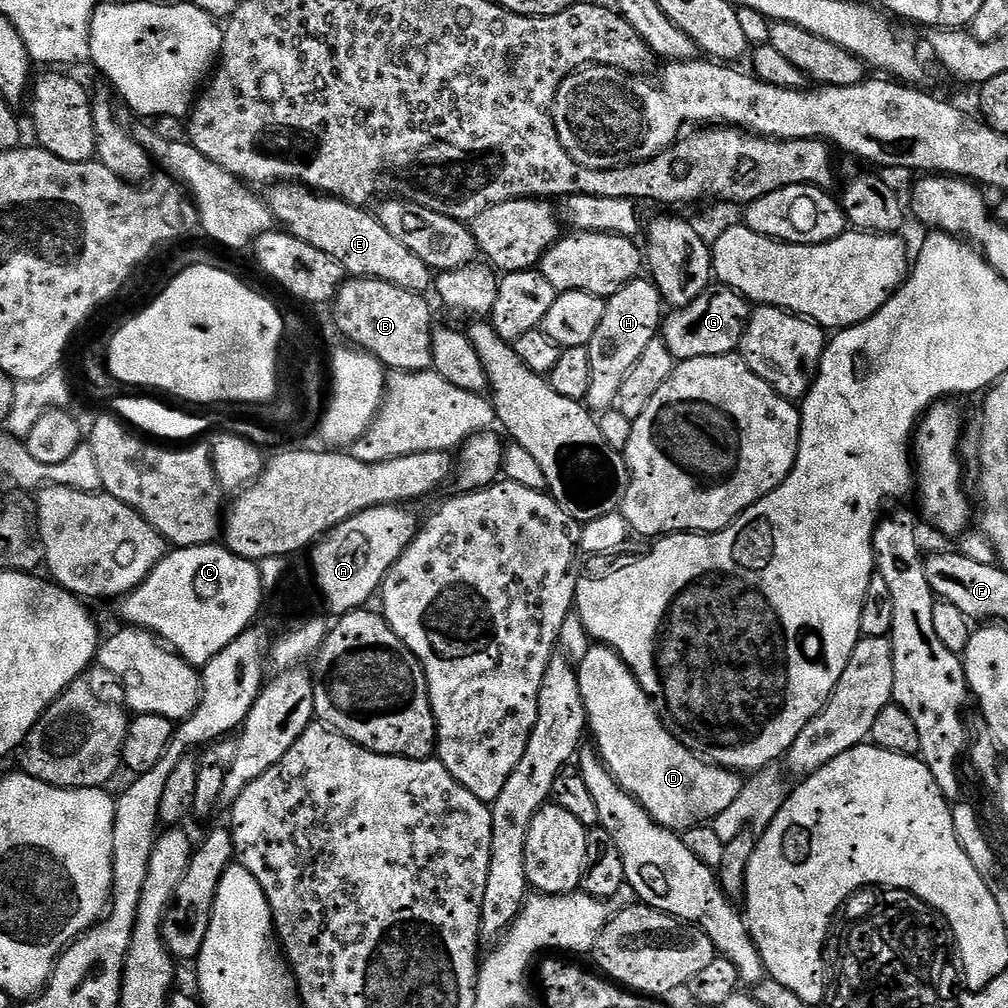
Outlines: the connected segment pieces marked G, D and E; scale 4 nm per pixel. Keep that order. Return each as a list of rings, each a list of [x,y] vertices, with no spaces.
[[[709,286],[705,292],[698,294],[694,302],[681,308],[673,308],[663,317],[662,338],[666,346],[670,346],[670,354],[676,361],[690,358],[710,358],[711,356],[730,356],[740,347],[740,339],[748,325],[750,315],[749,301],[745,300],[739,292],[723,286]]]
[[[593,643],[586,658],[582,658],[578,665],[578,682],[588,715],[587,731],[596,739],[594,747],[600,753],[600,759],[617,782],[632,793],[632,797],[647,810],[650,818],[654,818],[654,822],[663,828],[671,828],[677,834],[684,834],[687,828],[696,828],[704,823],[707,825],[715,820],[718,814],[722,814],[722,810],[731,806],[734,798],[738,798],[744,785],[741,773],[711,764],[709,760],[682,746],[682,742],[678,742],[678,738],[674,738],[668,727],[660,721],[652,699],[644,693],[626,662],[614,649],[607,644]]]
[[[277,182],[267,192],[266,203],[272,211],[273,221],[283,231],[322,250],[322,254],[330,254],[330,258],[343,266],[349,277],[369,276],[402,286],[402,290],[421,294],[433,287],[432,269],[422,262],[422,258],[418,258],[418,254],[406,250],[406,246],[402,246],[394,234],[386,231],[386,226],[380,224],[379,215],[372,213],[371,216],[367,207],[348,204],[339,196],[326,196],[298,184]]]

